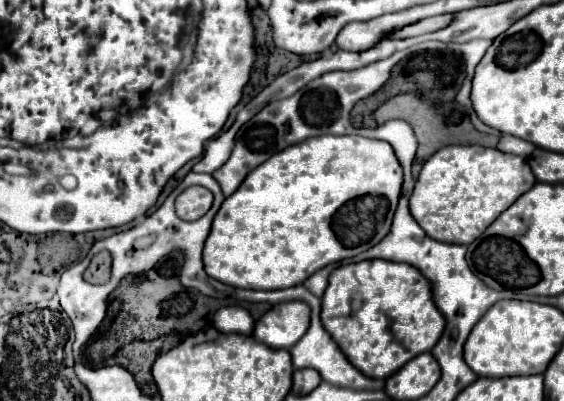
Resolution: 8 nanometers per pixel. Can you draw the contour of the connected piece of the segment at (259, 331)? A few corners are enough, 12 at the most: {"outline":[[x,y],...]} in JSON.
{"outline":[[282,302],[252,336],[270,348],[292,348],[308,330],[308,306]]}

